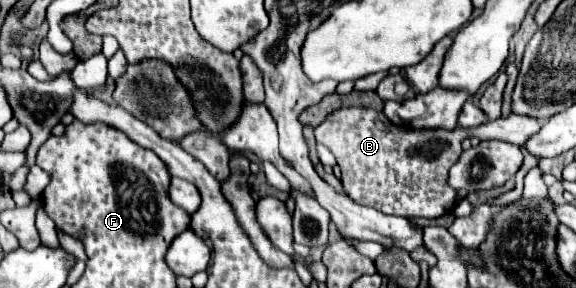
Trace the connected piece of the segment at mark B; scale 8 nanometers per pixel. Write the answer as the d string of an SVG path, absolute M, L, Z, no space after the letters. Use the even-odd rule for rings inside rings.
M350 106L326 116L316 128L316 142L324 144L334 154L342 172L340 182L354 202L392 216L438 218L450 214L456 202L458 192L448 186L448 170L460 158L464 138L500 140L520 146L538 130L540 120L520 114L488 121L474 128L404 128L390 124L382 112Z

